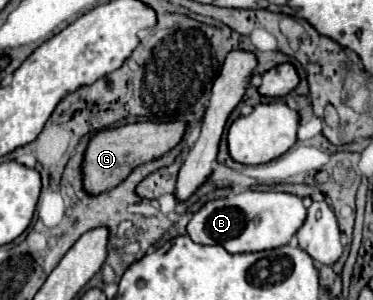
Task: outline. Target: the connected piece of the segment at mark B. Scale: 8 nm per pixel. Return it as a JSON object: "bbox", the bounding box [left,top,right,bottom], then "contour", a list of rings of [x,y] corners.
{"bbox":[188,190,306,254],"contour":[[[246,190],[230,198],[208,202],[188,222],[188,236],[196,244],[220,244],[230,254],[274,250],[290,242],[306,220],[306,208],[300,196],[286,192],[256,192]]]}

